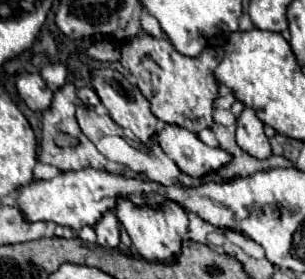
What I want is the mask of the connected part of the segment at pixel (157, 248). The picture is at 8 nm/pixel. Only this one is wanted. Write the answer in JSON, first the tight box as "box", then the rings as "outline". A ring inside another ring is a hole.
{"box":[115,197,189,261],"outline":[[[119,197],[115,215],[127,229],[135,251],[147,261],[171,261],[179,253],[181,239],[185,237],[187,225],[189,225],[187,213],[183,211],[183,207],[179,207],[177,203],[171,203],[169,199],[165,199],[159,207],[139,207],[131,203],[127,197]]]}

